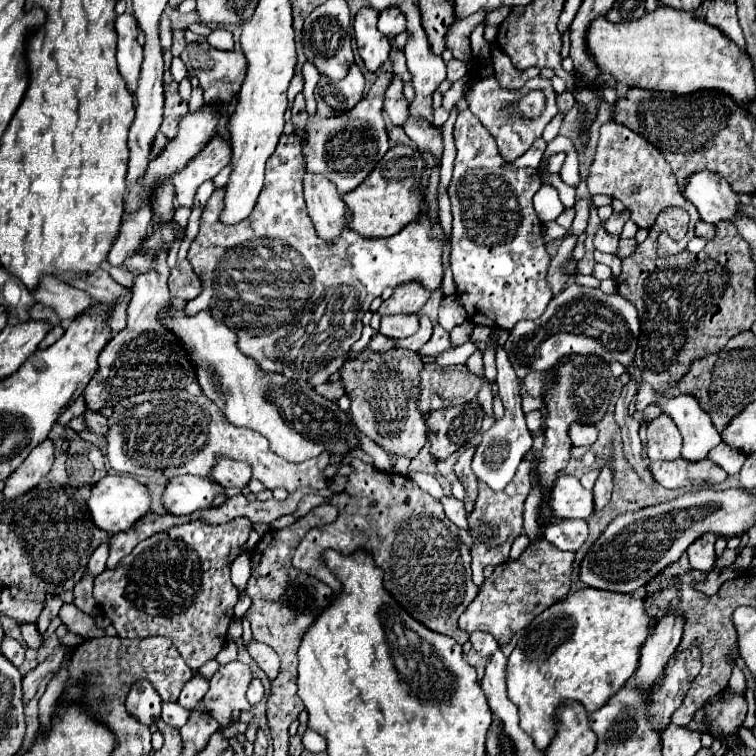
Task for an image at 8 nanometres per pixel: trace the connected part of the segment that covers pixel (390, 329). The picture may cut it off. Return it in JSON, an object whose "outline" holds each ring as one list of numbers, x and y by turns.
{"outline":[[407,315,407,317,383,317,379,333,389,339,403,339,411,337,419,329,419,317]]}

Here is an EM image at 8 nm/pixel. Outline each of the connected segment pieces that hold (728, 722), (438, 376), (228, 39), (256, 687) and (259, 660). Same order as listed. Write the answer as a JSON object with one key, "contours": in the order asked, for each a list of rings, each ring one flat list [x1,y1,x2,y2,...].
{"contours":[[[727,687,721,693,717,693,715,697,711,697,701,709,705,713,703,725,713,739,719,739,719,741,725,739,727,749,743,747,743,743,737,737,737,731,743,725,745,715,747,715,745,695,731,693]],[[429,363,421,369,419,411,429,413,447,405,463,405,471,401,481,387,481,379,469,373,465,365,441,367]],[[225,27,213,29,213,31,207,35,207,41,209,41,211,47,215,47,215,49,225,49,225,51,233,49,233,45,235,45,231,31,225,29]],[[253,679,251,685,249,685,249,689,247,689,247,701,251,705,257,705,261,701,261,697,263,697,263,685,261,685,259,679]],[[255,639,249,645,245,645,245,649,249,651,251,659,267,673,269,681,273,681,277,677,277,673,279,673,279,665,281,665,279,655,271,647,267,647,267,645,263,645,263,643,255,641]]]}

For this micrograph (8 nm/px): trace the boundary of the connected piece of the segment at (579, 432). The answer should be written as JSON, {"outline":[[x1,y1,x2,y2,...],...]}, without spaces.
{"outline":[[575,425,575,429,571,429,571,443,575,447,591,447,595,441,597,441,597,427]]}

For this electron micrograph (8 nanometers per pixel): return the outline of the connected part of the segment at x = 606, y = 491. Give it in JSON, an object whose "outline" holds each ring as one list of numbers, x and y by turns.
{"outline":[[605,465,597,477,597,483,593,487,593,495,595,495,595,511,603,509,609,499,611,499,611,491,613,491,613,471,611,465]]}

